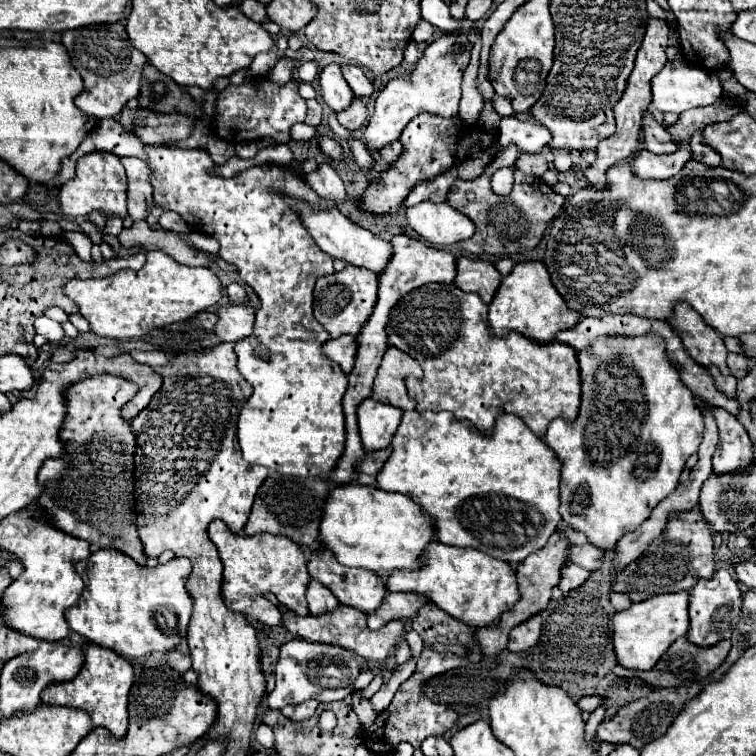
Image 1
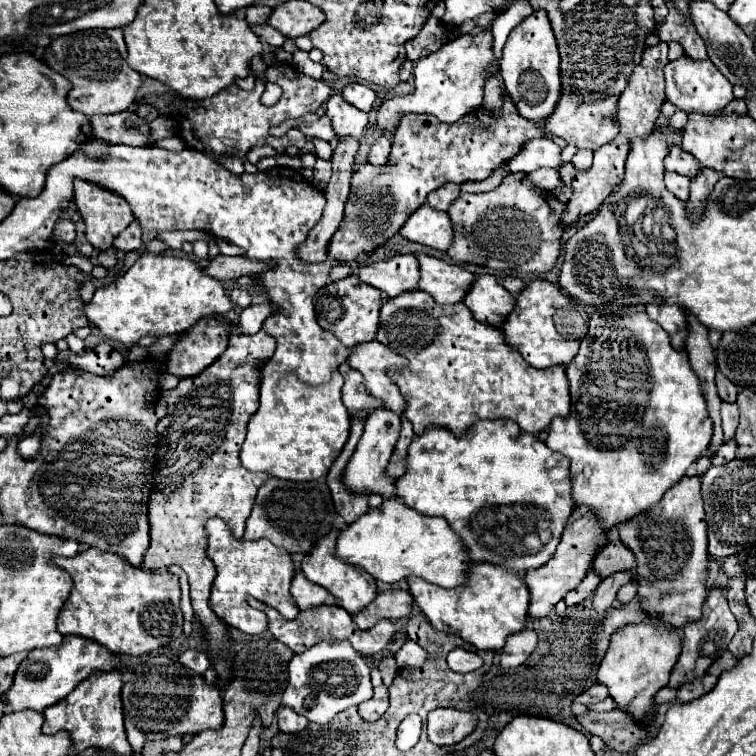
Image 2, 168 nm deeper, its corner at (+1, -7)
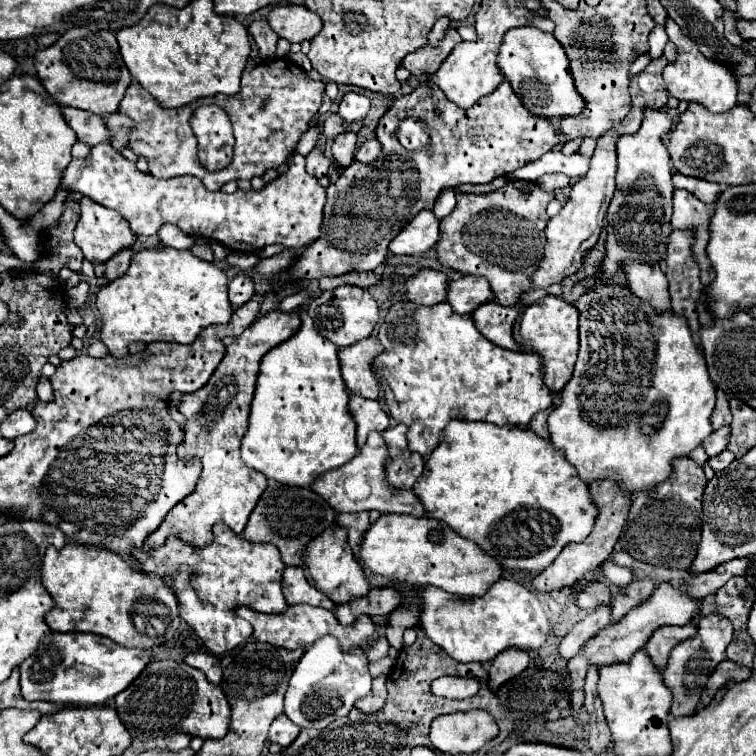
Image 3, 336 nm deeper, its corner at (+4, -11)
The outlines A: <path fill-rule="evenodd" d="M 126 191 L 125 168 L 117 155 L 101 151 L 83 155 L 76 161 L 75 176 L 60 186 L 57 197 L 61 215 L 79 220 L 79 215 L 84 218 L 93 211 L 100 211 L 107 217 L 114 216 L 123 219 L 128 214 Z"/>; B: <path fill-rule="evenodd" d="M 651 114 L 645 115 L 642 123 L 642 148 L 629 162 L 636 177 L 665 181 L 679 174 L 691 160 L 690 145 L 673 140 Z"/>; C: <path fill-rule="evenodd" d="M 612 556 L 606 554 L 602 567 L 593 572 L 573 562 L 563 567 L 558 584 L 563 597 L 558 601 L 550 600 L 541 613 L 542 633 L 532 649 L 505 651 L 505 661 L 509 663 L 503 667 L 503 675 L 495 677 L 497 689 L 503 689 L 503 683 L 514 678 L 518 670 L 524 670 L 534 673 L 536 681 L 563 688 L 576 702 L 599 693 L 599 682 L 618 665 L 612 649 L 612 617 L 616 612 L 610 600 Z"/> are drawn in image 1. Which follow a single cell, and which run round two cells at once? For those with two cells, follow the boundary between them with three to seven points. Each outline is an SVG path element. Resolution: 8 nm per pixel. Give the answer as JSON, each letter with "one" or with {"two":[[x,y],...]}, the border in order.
{"A":"one","B":{"two":[[681,143],[676,150],[663,155],[641,148]]},"C":{"two":[[592,572],[577,588],[568,590],[564,594]]}}

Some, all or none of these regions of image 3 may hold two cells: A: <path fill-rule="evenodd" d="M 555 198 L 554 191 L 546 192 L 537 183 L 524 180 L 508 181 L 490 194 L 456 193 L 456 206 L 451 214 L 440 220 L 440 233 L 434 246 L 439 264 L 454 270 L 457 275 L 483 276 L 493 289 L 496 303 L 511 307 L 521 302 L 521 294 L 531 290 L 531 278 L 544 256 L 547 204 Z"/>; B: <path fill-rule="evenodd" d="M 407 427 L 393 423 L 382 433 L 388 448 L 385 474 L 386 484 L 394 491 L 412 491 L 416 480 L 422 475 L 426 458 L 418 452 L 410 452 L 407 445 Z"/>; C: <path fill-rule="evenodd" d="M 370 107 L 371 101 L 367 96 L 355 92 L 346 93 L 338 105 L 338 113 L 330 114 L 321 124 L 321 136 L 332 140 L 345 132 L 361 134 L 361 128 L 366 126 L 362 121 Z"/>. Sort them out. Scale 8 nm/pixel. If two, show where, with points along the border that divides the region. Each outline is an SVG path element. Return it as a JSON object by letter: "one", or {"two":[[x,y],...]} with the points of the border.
{"A":"one","B":"one","C":{"two":[[338,113],[346,121],[361,121]]}}

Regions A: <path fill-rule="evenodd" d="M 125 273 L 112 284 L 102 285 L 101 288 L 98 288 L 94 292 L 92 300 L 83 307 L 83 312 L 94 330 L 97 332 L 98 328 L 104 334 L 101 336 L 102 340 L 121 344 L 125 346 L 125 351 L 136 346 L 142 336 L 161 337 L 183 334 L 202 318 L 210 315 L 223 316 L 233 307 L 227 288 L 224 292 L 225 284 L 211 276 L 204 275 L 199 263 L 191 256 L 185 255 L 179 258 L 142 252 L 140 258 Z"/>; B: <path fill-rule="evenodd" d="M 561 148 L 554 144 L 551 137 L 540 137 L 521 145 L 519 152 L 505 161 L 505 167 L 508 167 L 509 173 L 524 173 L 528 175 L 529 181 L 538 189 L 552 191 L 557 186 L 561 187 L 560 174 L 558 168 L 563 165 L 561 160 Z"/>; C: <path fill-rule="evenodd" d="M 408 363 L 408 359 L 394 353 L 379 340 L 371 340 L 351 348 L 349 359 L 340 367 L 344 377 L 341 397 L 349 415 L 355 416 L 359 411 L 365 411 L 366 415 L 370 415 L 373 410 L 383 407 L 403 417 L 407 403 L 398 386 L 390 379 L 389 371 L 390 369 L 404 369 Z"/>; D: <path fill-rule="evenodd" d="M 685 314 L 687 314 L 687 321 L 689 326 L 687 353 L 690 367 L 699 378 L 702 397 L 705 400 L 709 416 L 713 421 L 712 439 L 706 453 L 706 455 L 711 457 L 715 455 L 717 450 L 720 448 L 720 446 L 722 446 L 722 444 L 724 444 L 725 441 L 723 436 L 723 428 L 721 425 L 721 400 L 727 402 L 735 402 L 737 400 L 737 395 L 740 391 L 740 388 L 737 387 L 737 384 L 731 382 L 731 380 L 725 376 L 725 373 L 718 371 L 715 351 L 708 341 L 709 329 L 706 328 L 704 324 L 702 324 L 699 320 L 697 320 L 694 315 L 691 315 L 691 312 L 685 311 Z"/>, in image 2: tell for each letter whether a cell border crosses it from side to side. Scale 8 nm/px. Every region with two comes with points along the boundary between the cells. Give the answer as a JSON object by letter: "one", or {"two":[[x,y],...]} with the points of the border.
{"A":"one","B":{"two":[[556,169],[545,166],[526,174]]},"C":{"two":[[347,360],[360,373],[363,388],[373,398],[377,398],[383,406]]},"D":{"two":[[717,370],[714,375],[714,382],[716,391],[721,399]]}}

